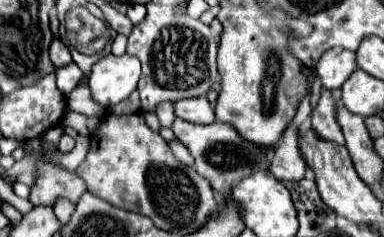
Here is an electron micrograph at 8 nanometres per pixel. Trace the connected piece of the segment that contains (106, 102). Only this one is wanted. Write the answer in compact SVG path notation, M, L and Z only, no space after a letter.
M108 55L100 59L90 73L92 99L102 107L118 105L128 99L140 79L140 61L132 55Z

